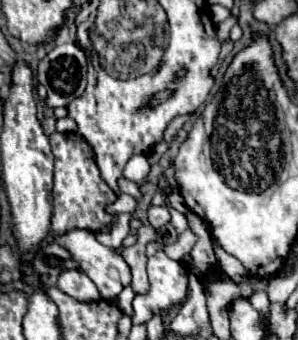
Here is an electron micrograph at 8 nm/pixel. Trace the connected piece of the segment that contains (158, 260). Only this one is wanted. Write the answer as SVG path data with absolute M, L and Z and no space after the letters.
M158 250L154 256L148 258L148 284L150 290L146 294L136 294L132 300L132 324L146 324L152 316L162 314L164 310L170 310L172 306L178 306L188 292L188 270L186 264L176 262L166 256L166 252Z

